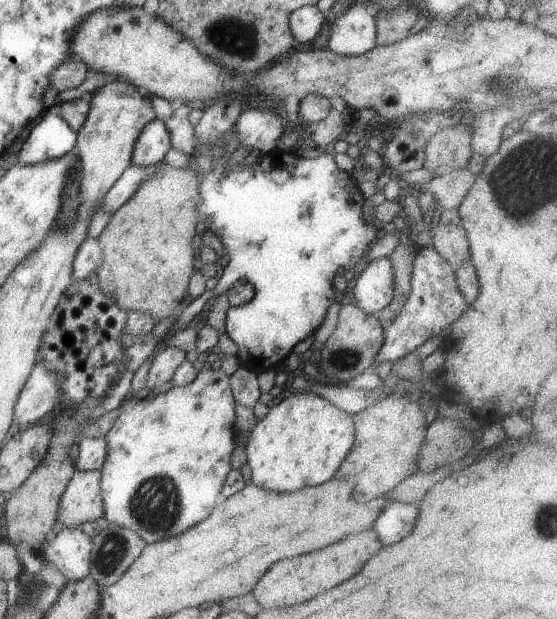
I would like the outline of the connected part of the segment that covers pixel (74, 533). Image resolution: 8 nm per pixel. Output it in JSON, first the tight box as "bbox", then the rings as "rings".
{"bbox":[41,527,91,580],"rings":[[[59,527],[41,546],[41,560],[53,563],[68,580],[83,580],[90,574],[91,538],[72,527]]]}

